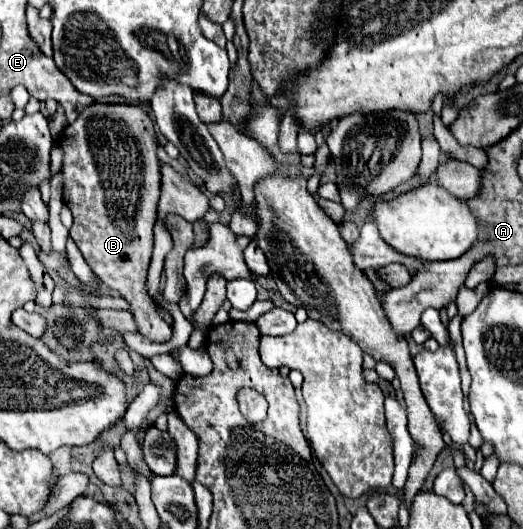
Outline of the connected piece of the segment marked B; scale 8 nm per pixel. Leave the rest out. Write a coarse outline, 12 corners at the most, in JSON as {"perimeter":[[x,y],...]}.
{"perimeter":[[92,103],[60,133],[70,237],[172,337],[146,291],[162,185],[140,105]]}

